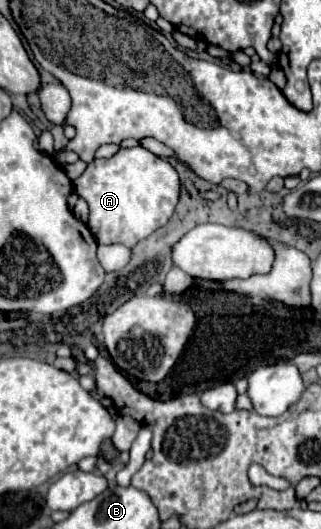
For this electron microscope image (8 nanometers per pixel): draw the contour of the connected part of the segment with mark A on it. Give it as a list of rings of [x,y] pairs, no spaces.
[[[143,147],[121,149],[111,159],[91,161],[73,187],[89,205],[87,227],[99,245],[137,245],[169,221],[179,199],[179,177],[173,165]]]

